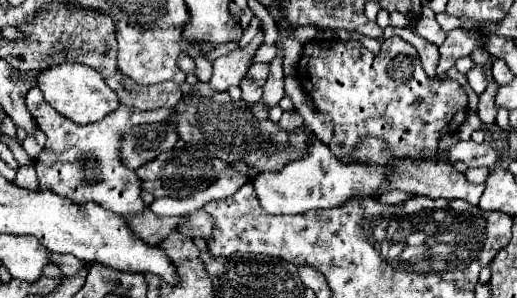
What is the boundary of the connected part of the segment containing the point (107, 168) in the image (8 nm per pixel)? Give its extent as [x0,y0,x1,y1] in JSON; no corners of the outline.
[26,87,172,217]

